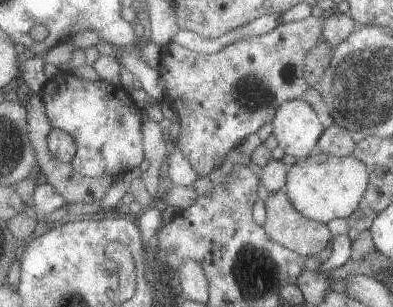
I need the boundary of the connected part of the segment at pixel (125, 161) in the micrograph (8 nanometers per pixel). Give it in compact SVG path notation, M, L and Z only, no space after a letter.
M59 71L46 82L41 95L52 126L66 130L76 138L78 151L72 164L79 174L88 177L113 175L119 179L145 162L140 108L121 92L120 86L103 80L87 81L70 72Z

